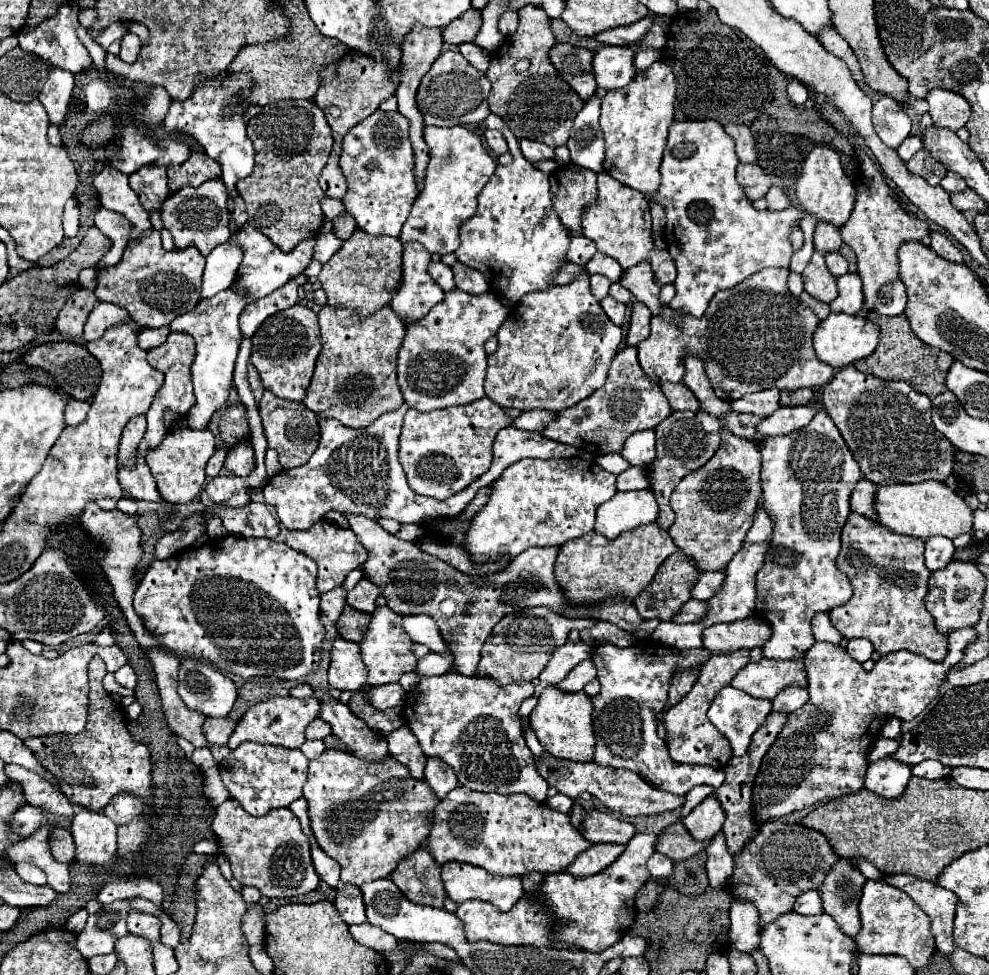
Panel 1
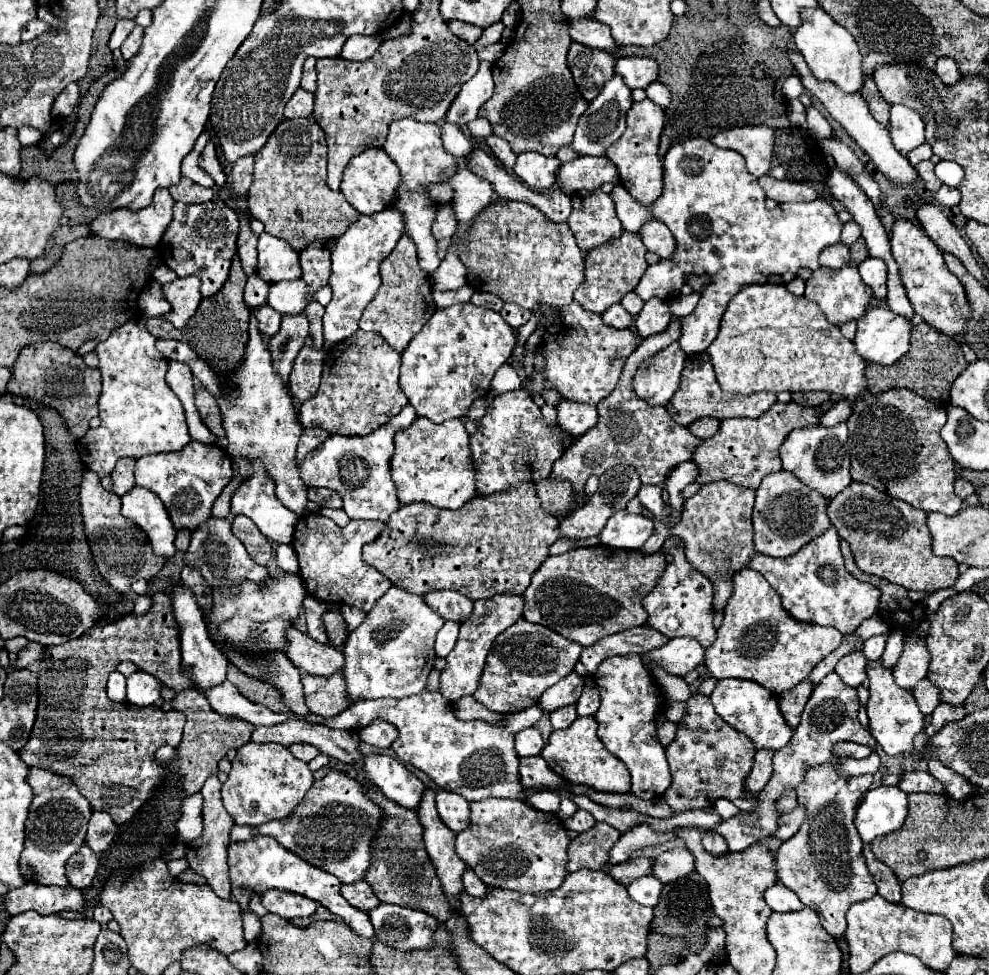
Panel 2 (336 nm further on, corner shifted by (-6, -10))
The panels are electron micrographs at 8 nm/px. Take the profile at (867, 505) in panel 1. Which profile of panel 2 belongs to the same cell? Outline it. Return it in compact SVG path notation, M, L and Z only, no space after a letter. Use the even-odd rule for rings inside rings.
M852 481L842 493L828 503L828 517L838 535L848 541L858 569L888 579L904 589L934 593L952 587L958 579L958 563L954 559L936 557L926 527L926 515L866 483Z

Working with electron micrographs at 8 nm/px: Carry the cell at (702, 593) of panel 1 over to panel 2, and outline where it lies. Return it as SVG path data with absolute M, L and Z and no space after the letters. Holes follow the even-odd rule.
M674 551L672 557L674 561L664 569L656 587L642 599L642 605L648 613L646 625L670 639L690 637L696 639L702 647L710 647L716 639L716 629L712 627L712 583L686 561L684 551Z

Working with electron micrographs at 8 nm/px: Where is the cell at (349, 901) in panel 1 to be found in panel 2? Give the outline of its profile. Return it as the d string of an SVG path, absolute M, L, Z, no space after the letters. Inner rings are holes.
M358 881L358 883L350 883L350 885L342 885L342 897L346 897L346 901L354 907L358 907L360 911L370 911L374 907L380 905L378 897L374 895L372 887L366 881Z

